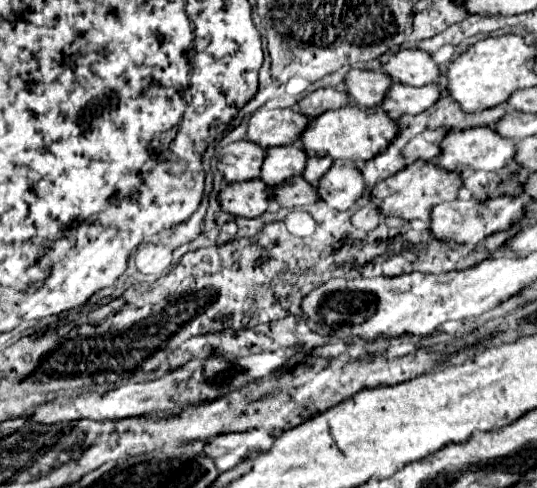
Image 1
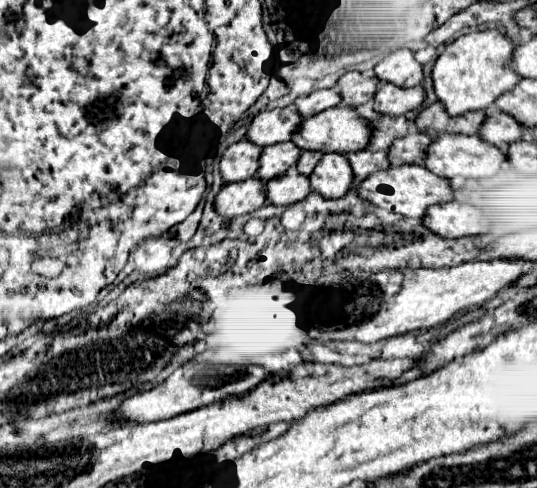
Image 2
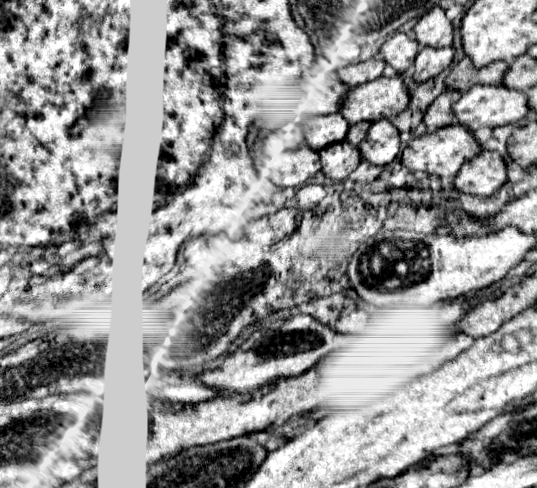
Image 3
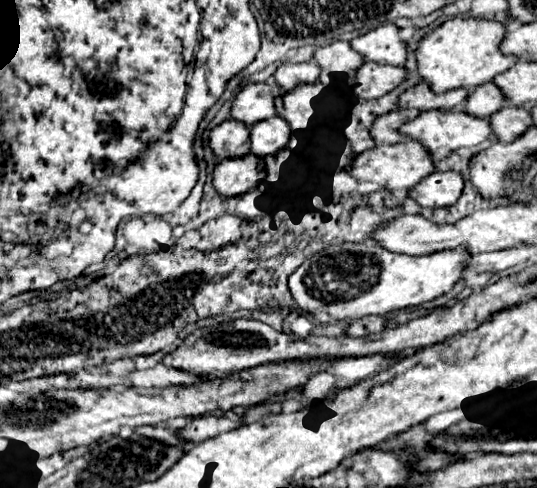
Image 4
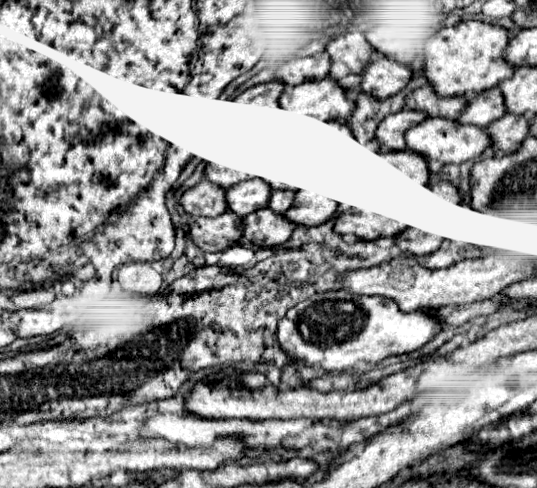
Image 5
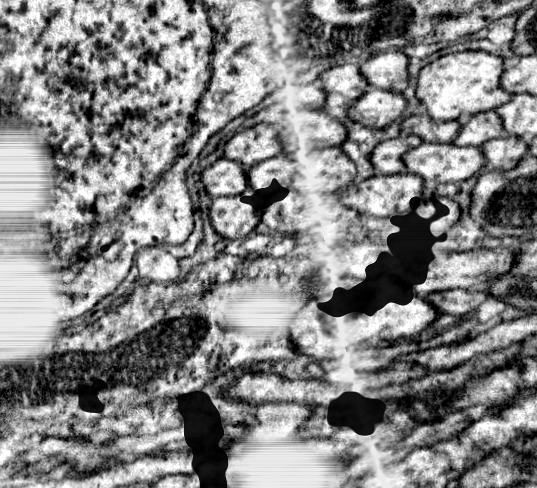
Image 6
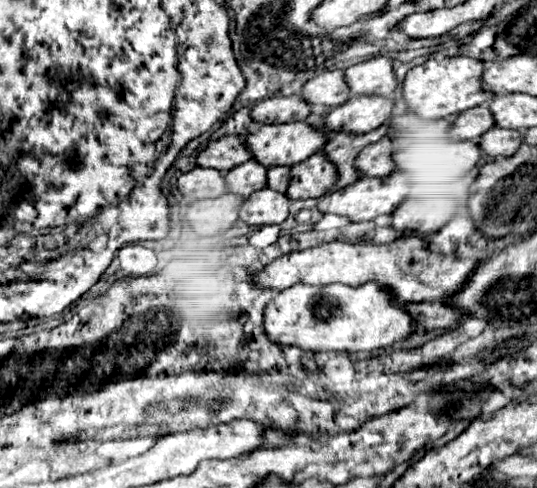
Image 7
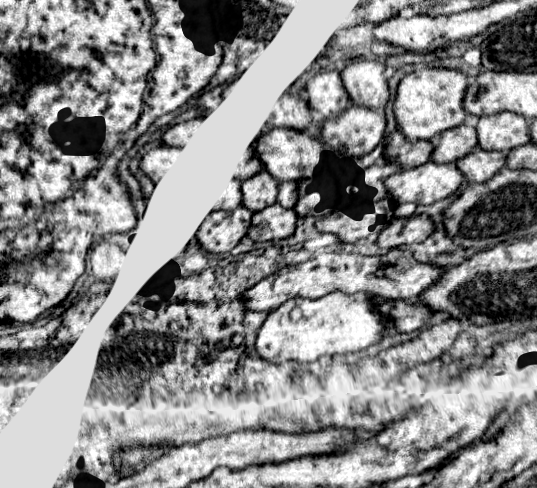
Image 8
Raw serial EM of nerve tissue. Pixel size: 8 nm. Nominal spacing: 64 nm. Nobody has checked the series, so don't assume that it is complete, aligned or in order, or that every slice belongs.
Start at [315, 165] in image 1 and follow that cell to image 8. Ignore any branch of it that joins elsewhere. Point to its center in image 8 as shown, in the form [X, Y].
[287, 193]

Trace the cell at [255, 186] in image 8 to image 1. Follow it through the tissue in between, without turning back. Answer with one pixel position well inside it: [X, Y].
[282, 162]

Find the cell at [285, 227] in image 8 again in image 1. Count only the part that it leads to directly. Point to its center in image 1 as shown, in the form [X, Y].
[297, 193]

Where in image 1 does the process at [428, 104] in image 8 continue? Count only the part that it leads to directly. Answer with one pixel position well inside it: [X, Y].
[490, 73]

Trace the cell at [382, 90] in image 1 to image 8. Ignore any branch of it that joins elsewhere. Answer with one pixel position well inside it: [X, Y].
[327, 93]

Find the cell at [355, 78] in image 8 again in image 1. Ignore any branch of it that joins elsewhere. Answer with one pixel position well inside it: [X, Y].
[413, 67]

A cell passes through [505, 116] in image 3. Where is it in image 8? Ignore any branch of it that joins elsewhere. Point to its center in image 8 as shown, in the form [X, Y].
[429, 184]

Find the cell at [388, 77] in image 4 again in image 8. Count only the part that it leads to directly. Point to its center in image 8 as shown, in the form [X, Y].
[358, 130]

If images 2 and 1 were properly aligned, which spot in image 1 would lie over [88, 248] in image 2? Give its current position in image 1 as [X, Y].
[83, 255]

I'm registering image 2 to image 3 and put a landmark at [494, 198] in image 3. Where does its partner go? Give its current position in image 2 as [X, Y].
[459, 240]

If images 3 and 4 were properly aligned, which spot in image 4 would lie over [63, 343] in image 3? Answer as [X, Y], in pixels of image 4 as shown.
[43, 316]

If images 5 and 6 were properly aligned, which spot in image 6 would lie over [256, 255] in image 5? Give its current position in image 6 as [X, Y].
[278, 242]

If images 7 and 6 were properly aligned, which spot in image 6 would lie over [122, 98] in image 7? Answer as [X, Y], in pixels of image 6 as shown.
[148, 95]

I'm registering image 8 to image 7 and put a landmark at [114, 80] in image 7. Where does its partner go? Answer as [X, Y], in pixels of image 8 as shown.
[80, 67]

